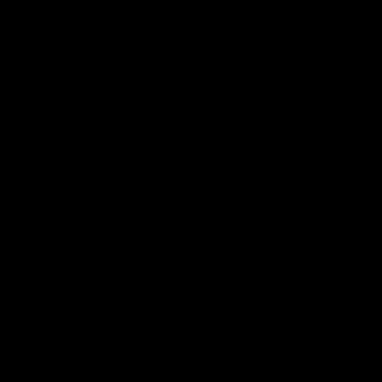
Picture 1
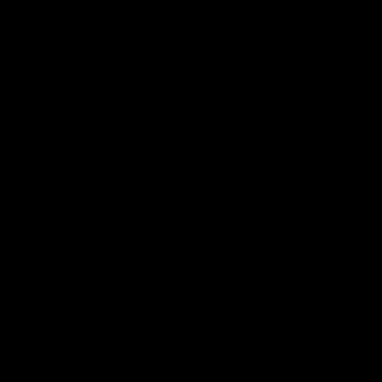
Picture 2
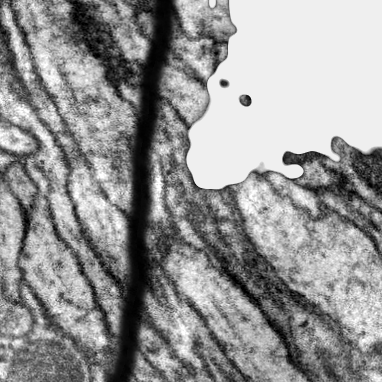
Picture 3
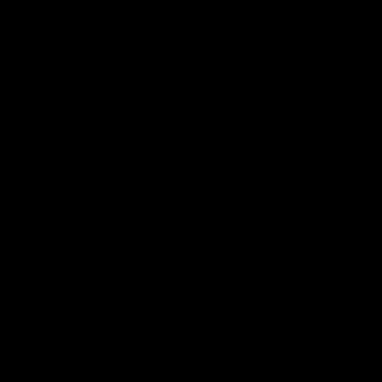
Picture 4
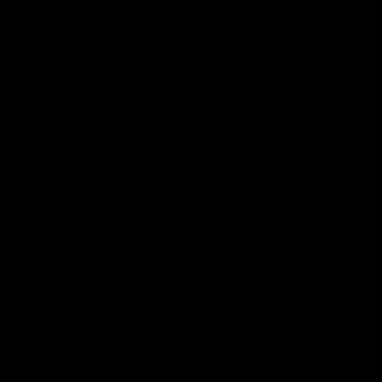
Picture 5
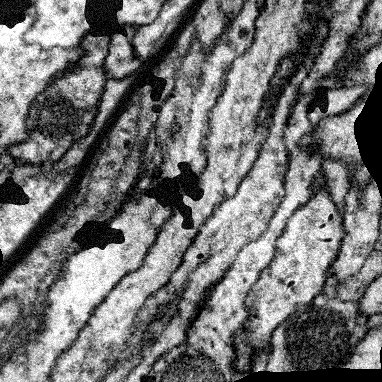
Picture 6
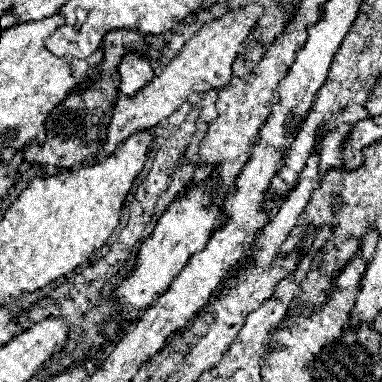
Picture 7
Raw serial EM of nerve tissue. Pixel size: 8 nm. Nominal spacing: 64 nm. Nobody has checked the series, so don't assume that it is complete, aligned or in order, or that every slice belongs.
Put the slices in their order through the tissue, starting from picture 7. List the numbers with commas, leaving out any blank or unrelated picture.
7, 6, 3

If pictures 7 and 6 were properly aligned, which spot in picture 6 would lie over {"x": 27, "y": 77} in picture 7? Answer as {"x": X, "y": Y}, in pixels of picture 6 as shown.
{"x": 13, "y": 71}

